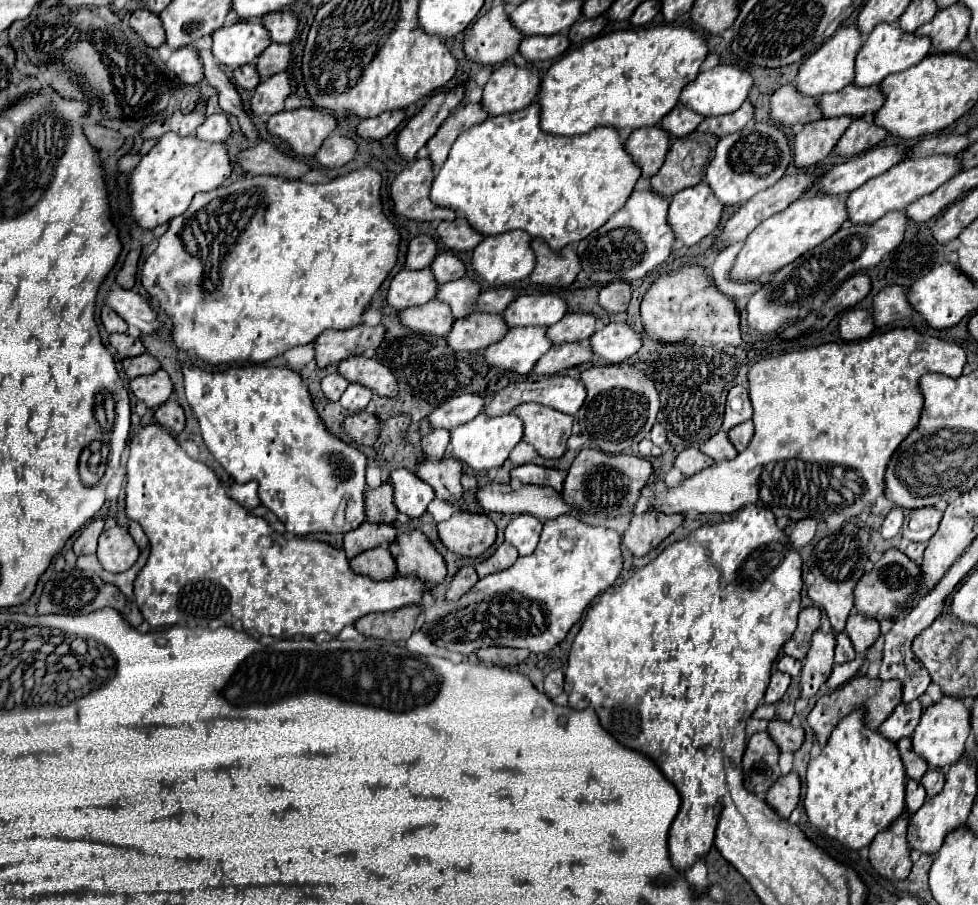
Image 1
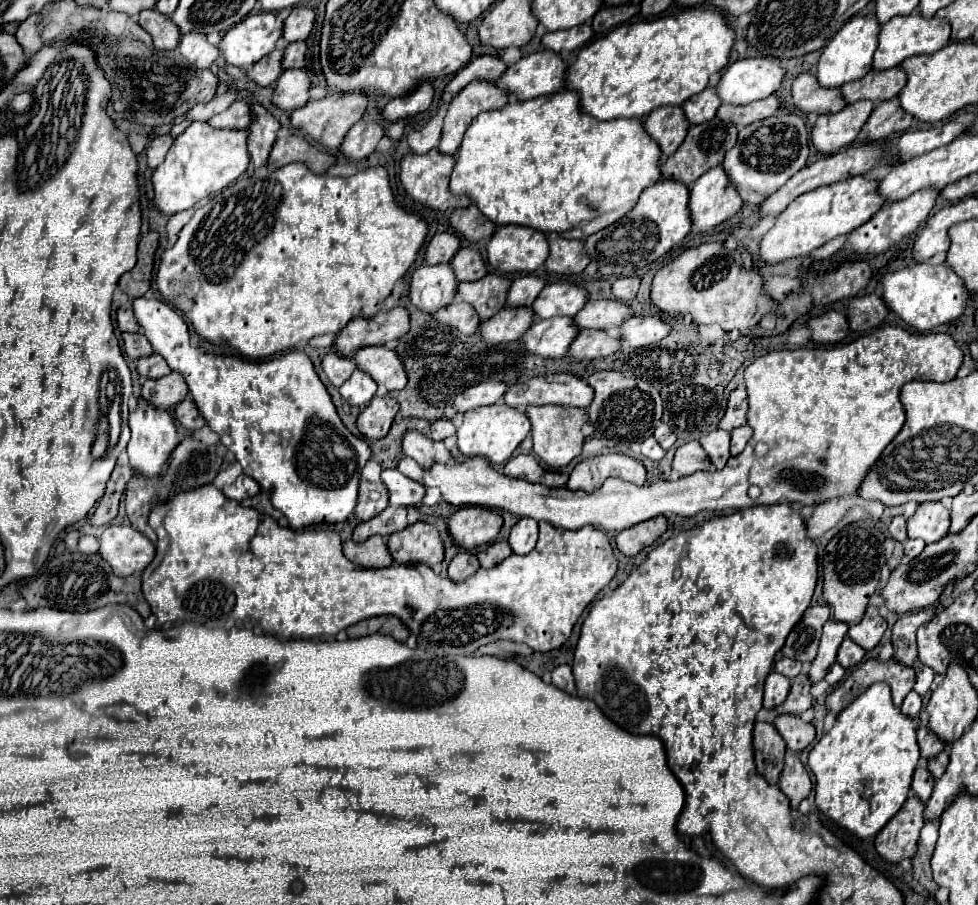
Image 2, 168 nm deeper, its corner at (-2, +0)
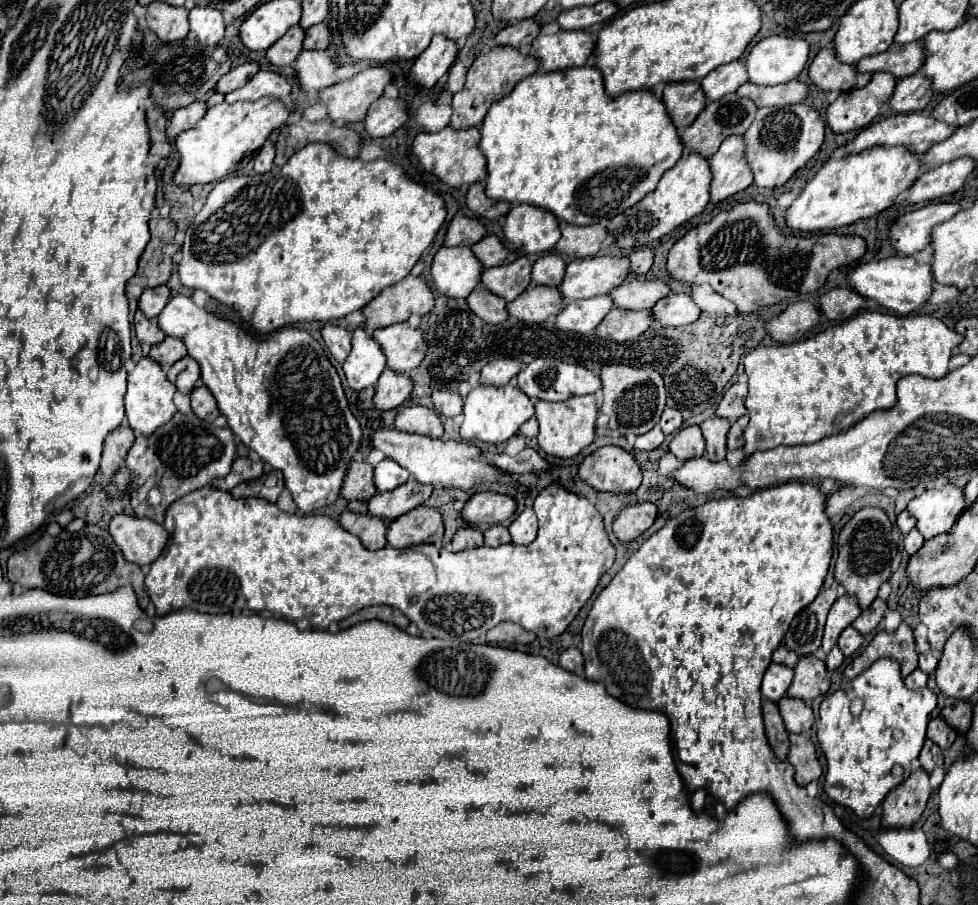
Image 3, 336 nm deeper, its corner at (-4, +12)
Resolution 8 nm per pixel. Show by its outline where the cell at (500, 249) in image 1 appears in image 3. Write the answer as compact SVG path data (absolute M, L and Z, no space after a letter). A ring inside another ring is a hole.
M513 205L505 217L503 233L521 253L551 251L561 237L557 217L535 205Z

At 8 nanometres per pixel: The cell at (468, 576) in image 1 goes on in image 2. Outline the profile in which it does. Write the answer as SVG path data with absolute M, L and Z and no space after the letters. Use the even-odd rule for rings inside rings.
M463 551L463 553L455 555L453 561L449 563L449 579L455 583L463 583L467 577L471 577L475 573L475 569L479 569L479 561L477 561L475 553Z

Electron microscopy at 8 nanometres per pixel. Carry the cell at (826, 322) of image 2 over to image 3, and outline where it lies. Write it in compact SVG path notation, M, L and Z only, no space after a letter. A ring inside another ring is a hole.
M797 301L789 305L783 313L765 323L765 331L771 339L779 343L793 343L801 339L811 327L821 321L821 313L815 303Z

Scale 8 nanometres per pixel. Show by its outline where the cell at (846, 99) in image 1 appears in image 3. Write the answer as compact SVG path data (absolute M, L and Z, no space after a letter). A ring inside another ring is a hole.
M919 39L909 45L893 43L885 53L861 59L857 63L857 69L861 73L887 71L887 73L893 73L897 79L903 79L907 75L917 73L923 67L923 63L925 63L925 45Z

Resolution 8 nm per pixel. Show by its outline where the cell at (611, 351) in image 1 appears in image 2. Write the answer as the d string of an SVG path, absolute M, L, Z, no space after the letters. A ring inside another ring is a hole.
M635 315L619 327L619 339L627 343L631 349L639 349L643 345L651 345L661 341L669 333L669 325L665 325L657 317Z

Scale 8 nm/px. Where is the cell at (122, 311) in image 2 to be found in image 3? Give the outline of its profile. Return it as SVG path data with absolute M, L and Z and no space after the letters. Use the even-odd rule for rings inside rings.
M161 285L157 289L145 289L139 299L139 309L145 313L145 317L153 319L163 311L163 307L169 303L171 295L173 293L167 285Z

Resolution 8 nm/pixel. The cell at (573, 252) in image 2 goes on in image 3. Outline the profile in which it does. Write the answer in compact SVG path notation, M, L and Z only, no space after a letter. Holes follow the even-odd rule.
M561 221L559 225L561 225L563 235L561 235L559 243L555 245L555 251L569 259L597 255L601 249L601 243L609 235L609 231L601 225L579 227L579 225L571 225L567 221Z

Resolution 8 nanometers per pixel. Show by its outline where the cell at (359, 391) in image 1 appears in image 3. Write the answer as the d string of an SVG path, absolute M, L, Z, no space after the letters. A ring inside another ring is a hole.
M357 327L353 331L351 341L351 353L347 355L343 363L343 371L347 377L347 383L351 389L361 391L365 387L373 387L379 379L379 375L387 367L385 353L381 351L379 343L369 335L363 327Z

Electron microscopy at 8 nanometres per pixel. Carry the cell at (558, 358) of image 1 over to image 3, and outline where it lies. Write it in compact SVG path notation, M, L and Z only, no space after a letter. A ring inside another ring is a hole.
M611 309L609 315L597 327L597 335L613 341L635 339L653 325L653 313L647 311L629 311L629 309Z

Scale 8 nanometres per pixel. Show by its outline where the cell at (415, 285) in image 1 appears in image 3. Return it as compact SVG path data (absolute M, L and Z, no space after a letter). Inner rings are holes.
M441 247L431 267L437 291L463 299L481 285L481 273L483 265L471 247Z

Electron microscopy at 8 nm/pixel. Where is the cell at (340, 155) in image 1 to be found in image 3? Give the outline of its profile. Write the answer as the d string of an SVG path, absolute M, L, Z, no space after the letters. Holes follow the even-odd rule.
M377 99L367 113L365 129L371 137L387 137L399 127L403 127L409 119L409 105L403 99Z

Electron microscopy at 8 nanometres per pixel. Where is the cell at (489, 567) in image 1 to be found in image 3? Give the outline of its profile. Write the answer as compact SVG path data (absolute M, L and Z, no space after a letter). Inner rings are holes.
M491 525L485 529L483 535L485 535L485 545L489 545L489 547L511 543L511 535L505 525Z

